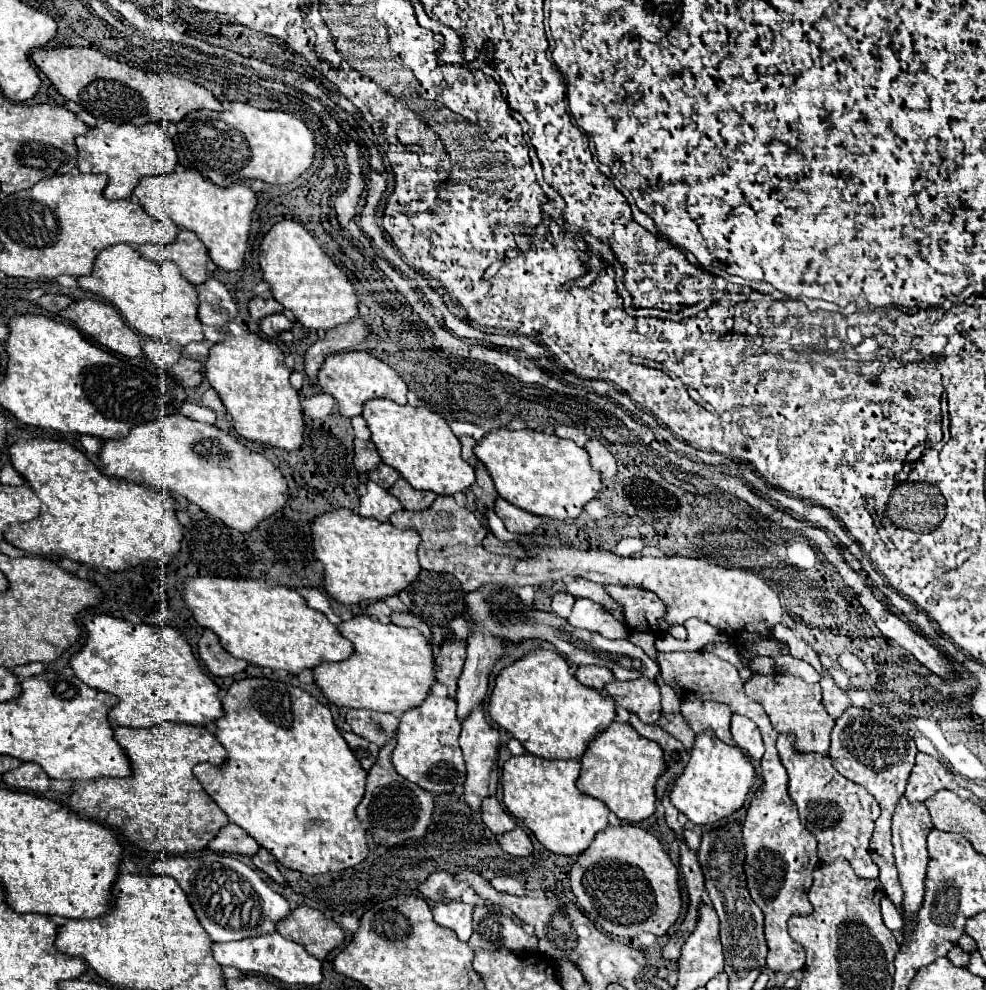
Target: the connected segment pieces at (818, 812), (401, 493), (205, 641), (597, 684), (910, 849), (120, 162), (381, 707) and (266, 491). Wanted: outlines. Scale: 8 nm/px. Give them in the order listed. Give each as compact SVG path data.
M779 734L777 750L781 764L789 774L789 796L799 808L801 824L817 838L817 854L821 864L831 864L835 858L845 858L855 874L865 880L875 880L879 876L877 864L869 854L869 840L873 834L873 824L879 818L877 800L863 786L841 776L829 756L821 754L799 754L787 734Z
M403 476L389 488L389 492L393 496L399 498L401 506L407 510L425 510L429 504L433 504L433 500L437 498L435 492L423 492L423 490L415 490Z
M211 630L203 632L201 640L197 642L197 652L213 676L233 676L247 666L245 660L233 658L229 652L225 652L219 638Z
M579 666L575 676L577 676L577 680L581 684L585 684L589 688L595 688L599 692L605 688L605 684L615 680L615 676L607 668L603 668L603 666Z
M903 796L903 800L899 800L897 810L893 814L893 846L895 846L895 866L899 872L899 882L903 888L903 916L905 916L905 926L903 926L903 938L907 938L907 934L913 934L913 928L917 926L917 914L921 910L923 898L925 898L925 872L927 872L927 844L925 838L927 834L933 830L931 824L931 816L925 808L925 804L911 804L907 802L907 798Z
M99 122L91 126L85 134L77 136L75 146L77 146L77 168L81 172L109 176L103 196L111 200L129 198L139 178L155 176L155 174L169 174L177 166L175 146L159 124L133 126L133 124Z
M367 614L353 616L337 628L353 644L355 652L343 662L323 662L311 668L315 684L329 702L345 708L401 714L425 700L431 684L435 684L435 664L429 642L415 628L381 624L379 618Z
M173 414L165 418L157 418L139 426L133 426L125 438L119 440L103 440L99 450L99 460L103 472L113 478L123 478L127 482L161 488L165 492L175 492L185 496L189 502L197 504L201 510L219 518L223 524L249 532L257 522L281 510L287 502L287 482L279 468L275 468L265 456L247 450L235 436L197 420L191 420L183 414Z

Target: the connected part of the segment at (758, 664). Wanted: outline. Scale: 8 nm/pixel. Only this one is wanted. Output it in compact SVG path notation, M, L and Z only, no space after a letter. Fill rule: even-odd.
M767 656L754 657L750 659L750 670L754 674L773 674L775 673L775 663Z

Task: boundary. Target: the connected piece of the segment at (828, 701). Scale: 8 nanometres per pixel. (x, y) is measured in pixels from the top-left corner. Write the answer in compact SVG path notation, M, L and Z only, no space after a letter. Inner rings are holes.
M825 676L819 684L821 684L821 688L823 688L823 706L825 706L825 710L827 710L833 718L841 716L841 712L851 704L849 698L847 698L847 694L833 682L831 676Z

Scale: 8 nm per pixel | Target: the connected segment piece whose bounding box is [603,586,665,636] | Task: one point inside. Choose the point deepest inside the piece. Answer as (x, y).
(642, 608)

